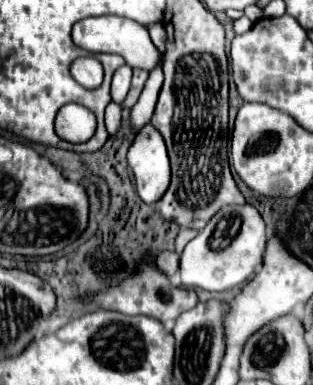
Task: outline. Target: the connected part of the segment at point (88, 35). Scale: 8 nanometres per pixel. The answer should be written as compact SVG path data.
M88 17L74 25L72 41L90 53L118 53L128 65L140 69L154 69L158 63L158 49L150 41L148 29L136 21L124 17Z

